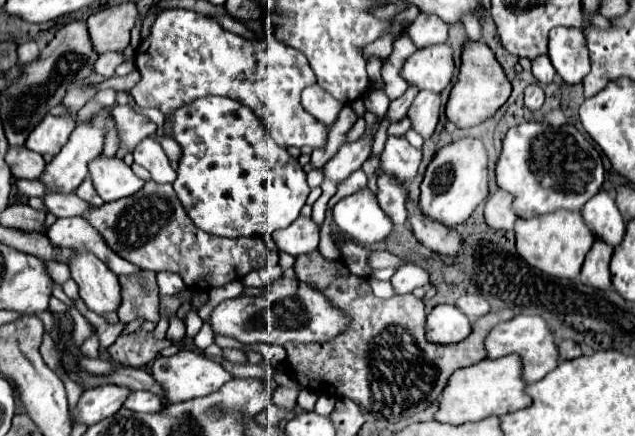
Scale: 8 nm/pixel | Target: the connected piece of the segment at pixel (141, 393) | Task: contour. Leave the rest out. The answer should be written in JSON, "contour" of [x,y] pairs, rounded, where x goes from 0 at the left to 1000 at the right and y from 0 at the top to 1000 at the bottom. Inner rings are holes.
{"contour":[[[216,894],[216,899],[209,899],[209,904],[203,908],[203,917],[197,922],[197,931],[200,931],[203,940],[209,940],[209,945],[231,945],[231,950],[244,950],[244,945],[250,945],[250,940],[257,936],[254,917],[250,917],[244,904],[231,899],[231,894]]]}

